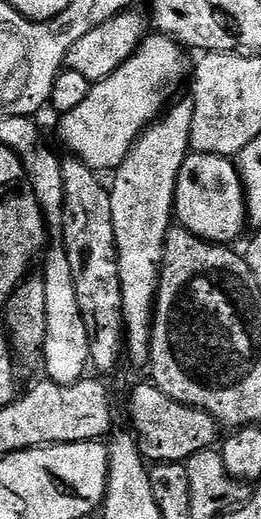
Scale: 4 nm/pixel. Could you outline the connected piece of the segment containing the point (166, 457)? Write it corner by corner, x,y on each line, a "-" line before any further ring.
152,382
141,384
129,396
129,420
141,447
141,455
153,464
180,464
195,454
208,452
217,440
217,419
195,406
167,398

